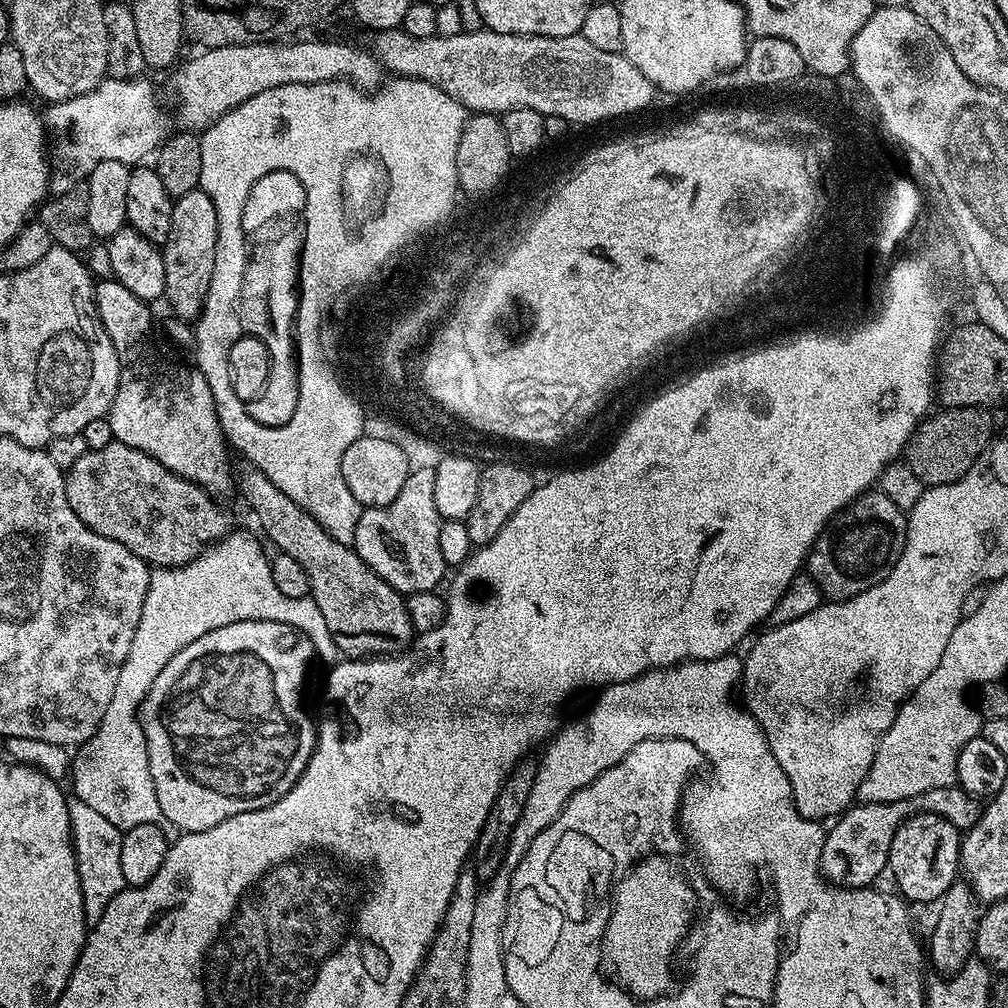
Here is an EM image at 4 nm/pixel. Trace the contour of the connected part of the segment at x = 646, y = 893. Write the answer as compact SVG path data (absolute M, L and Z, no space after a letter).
M649 854L629 868L610 897L608 924L620 926L620 958L616 962L620 976L615 983L628 995L645 1002L673 991L672 955L683 945L697 915L695 890L664 856L667 855Z

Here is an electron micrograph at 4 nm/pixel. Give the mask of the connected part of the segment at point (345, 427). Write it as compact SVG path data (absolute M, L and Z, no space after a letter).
M392 78L371 94L361 92L347 80L327 80L317 84L287 84L266 90L242 102L242 106L222 114L222 118L203 129L200 136L202 178L199 188L207 194L210 202L214 202L214 210L218 214L218 246L214 254L210 290L194 324L195 367L200 369L206 382L210 382L216 413L229 445L235 451L237 448L244 452L243 459L247 463L258 466L258 470L262 470L266 478L270 478L270 482L286 494L286 498L294 498L302 510L309 512L335 540L343 544L352 544L362 506L354 494L350 494L342 478L342 454L346 454L346 446L350 446L350 442L365 435L366 424L361 422L356 404L341 391L338 376L328 376L328 372L320 368L320 360L316 360L316 352L312 352L312 344L308 344L308 340L304 340L304 360L297 360L299 411L295 411L295 417L278 429L256 427L252 420L247 420L245 401L235 393L228 361L231 348L242 336L233 310L237 285L240 285L242 276L242 262L248 260L248 256L242 254L240 224L244 218L250 218L248 203L252 200L256 183L275 172L289 172L300 183L299 191L304 196L310 192L328 192L328 200L332 200L324 216L304 212L298 217L298 223L306 226L306 234L312 232L312 228L320 232L320 236L312 232L312 240L316 240L320 248L324 248L324 244L332 248L332 252L328 252L328 284L332 284L332 288L340 288L340 280L332 280L332 276L340 276L340 272L332 272L336 264L348 264L348 272L356 268L356 276L368 276L368 272L372 272L372 268L376 268L376 264L388 257L393 249L399 248L409 237L416 235L420 229L428 228L428 224L436 223L448 212L452 189L458 186L456 155L465 119L466 110L459 102L425 80Z

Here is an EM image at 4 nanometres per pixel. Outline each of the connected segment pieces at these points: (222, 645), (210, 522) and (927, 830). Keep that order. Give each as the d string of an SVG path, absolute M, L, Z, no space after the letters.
M240 621L220 629L210 630L197 641L170 658L161 672L154 678L143 704L140 707L140 721L144 724L146 734L146 750L150 758L150 774L154 780L155 793L162 812L180 828L181 833L201 832L218 826L218 822L226 822L226 818L234 818L234 814L242 814L250 810L262 810L278 798L282 798L298 782L298 778L306 770L313 750L316 749L317 725L312 724L304 704L300 701L300 691L304 688L304 675L308 672L308 663L314 660L314 649L308 638L297 629L272 621Z
M114 442L110 446L102 446L102 450L90 450L82 454L74 466L67 468L64 485L70 510L74 510L74 514L78 514L78 518L82 518L90 530L102 534L102 538L122 542L126 550L156 568L181 567L190 563L205 548L222 540L234 528L231 518L216 505L219 503L211 492L166 470L162 462L150 458L150 454L142 450L134 450L134 446Z
M920 812L904 821L892 839L887 871L896 879L899 895L905 901L928 904L939 901L951 884L957 883L960 866L961 829L946 818Z

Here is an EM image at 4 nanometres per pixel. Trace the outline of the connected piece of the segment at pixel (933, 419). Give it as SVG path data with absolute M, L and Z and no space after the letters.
M944 408L937 416L932 414L921 420L906 449L907 466L914 470L921 485L949 484L974 466L994 436L984 416L987 415L979 408Z

